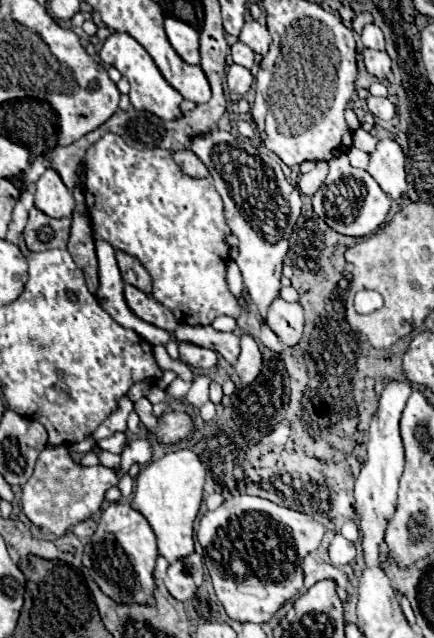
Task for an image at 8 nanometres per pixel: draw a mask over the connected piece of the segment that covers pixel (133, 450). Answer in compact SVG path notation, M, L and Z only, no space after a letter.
M114 433L106 439L96 441L96 447L100 451L110 451L110 453L120 453L122 449L122 465L118 469L110 469L104 465L96 467L80 467L72 457L70 449L62 447L48 447L40 453L34 475L28 479L28 483L22 487L22 509L24 515L38 527L50 531L52 535L60 537L66 531L70 531L76 523L92 517L102 501L104 501L104 491L110 489L112 485L118 483L118 479L130 469L132 463L148 463L152 459L152 447L150 441L144 439L132 439L126 447L126 435L124 433Z

